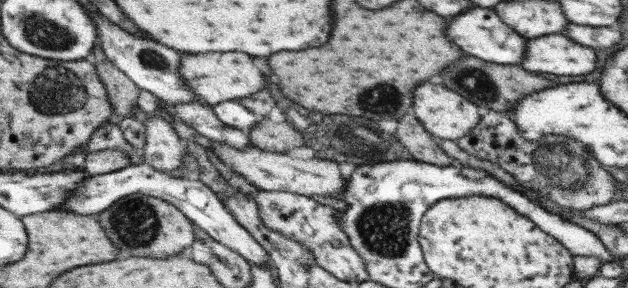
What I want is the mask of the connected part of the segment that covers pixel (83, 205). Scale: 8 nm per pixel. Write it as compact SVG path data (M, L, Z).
M147 163L130 165L116 172L104 173L96 176L88 176L79 185L71 190L67 199L57 206L57 210L67 210L82 216L97 215L99 212L113 206L116 201L130 194L144 194L165 200L173 204L184 216L187 216L194 225L198 225L218 242L225 244L233 251L240 253L249 264L264 266L270 263L267 252L256 242L256 239L234 218L234 215L225 207L216 193L206 186L198 177L182 178L155 170Z

